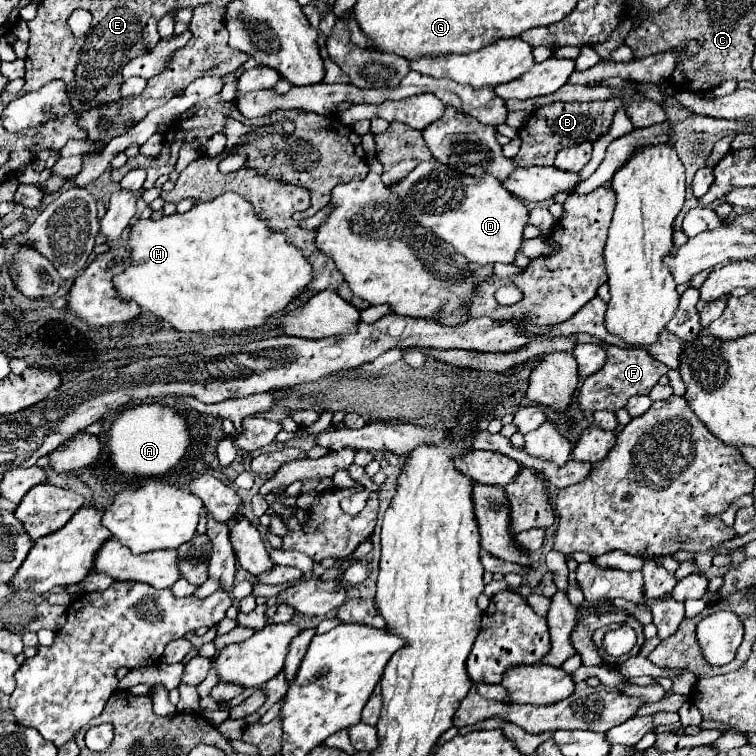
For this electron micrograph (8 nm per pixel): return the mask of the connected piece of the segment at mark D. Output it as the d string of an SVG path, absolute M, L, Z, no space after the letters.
M434 160L434 162L418 164L400 182L390 184L388 190L398 194L404 206L412 208L414 218L422 228L432 232L442 242L452 244L458 254L468 258L468 262L476 262L476 264L496 264L496 262L512 264L514 262L514 254L520 250L520 244L522 244L522 230L528 220L528 208L514 194L508 194L508 190L504 190L504 186L496 178L484 176L482 180L478 180L466 174L458 174Z

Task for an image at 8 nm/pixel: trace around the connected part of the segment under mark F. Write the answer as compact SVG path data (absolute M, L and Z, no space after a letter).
M602 344L608 358L605 365L596 373L590 375L580 387L580 410L590 411L594 413L599 410L612 411L620 410L626 406L630 396L636 394L648 394L652 390L652 386L658 384L658 378L662 374L668 372L668 366L664 366L662 362L656 362L656 358L652 358L652 354L644 348L636 350L636 348L620 348L620 346L612 346L612 344Z

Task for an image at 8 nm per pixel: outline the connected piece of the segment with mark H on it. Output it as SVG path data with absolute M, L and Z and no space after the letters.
M232 192L210 202L200 202L184 214L170 214L158 220L138 218L130 228L128 246L134 264L116 274L116 292L180 332L238 332L262 326L270 316L282 312L312 280L312 268L302 252L288 244L282 234L272 232L266 222L256 216L252 204Z

